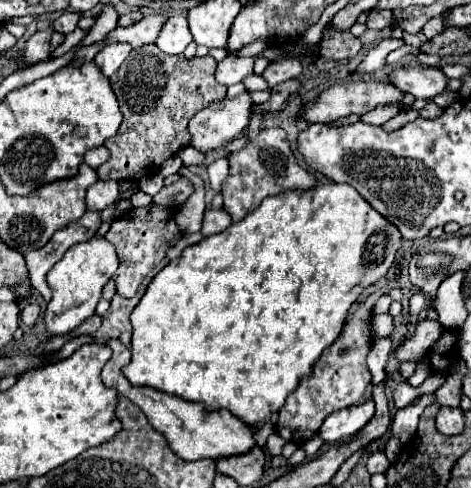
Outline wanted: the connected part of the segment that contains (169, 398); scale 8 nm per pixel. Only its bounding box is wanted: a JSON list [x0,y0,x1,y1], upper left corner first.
[102,339,256,461]

